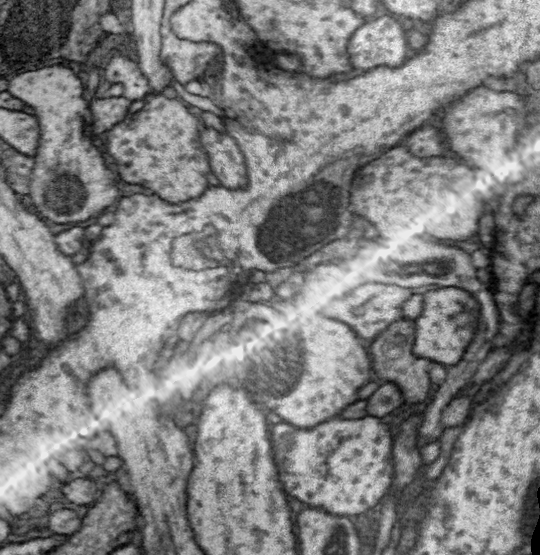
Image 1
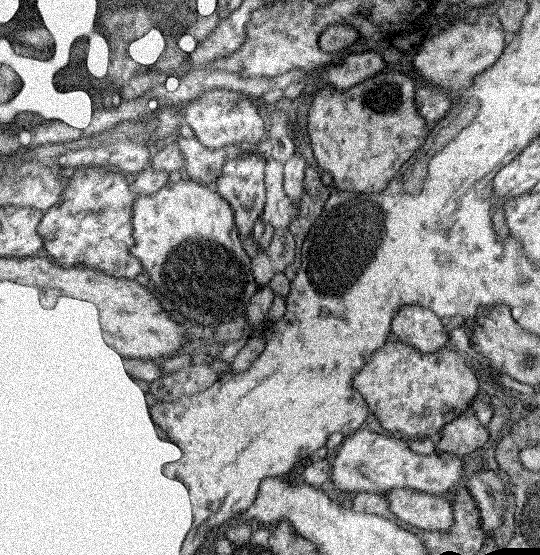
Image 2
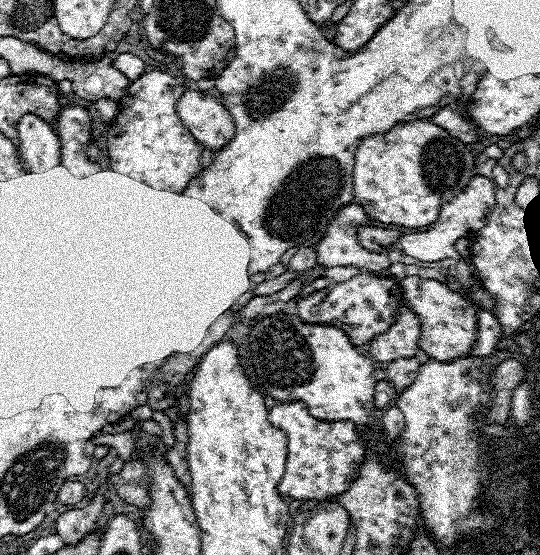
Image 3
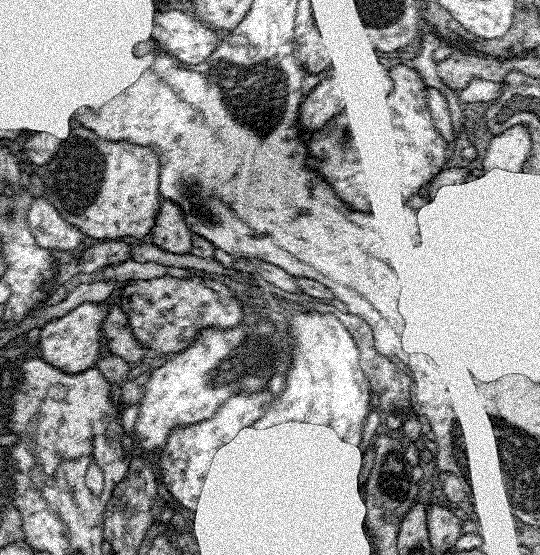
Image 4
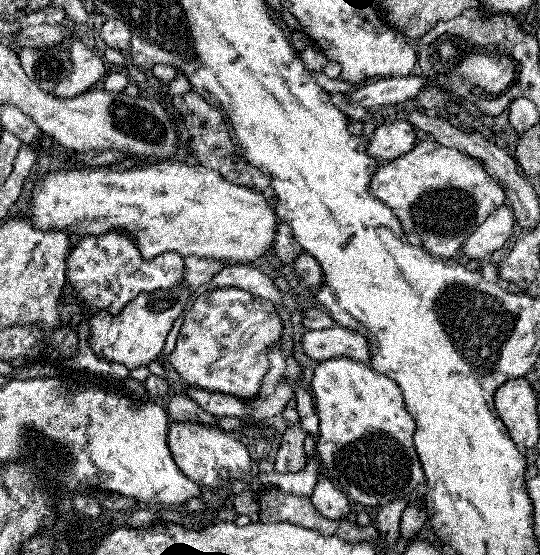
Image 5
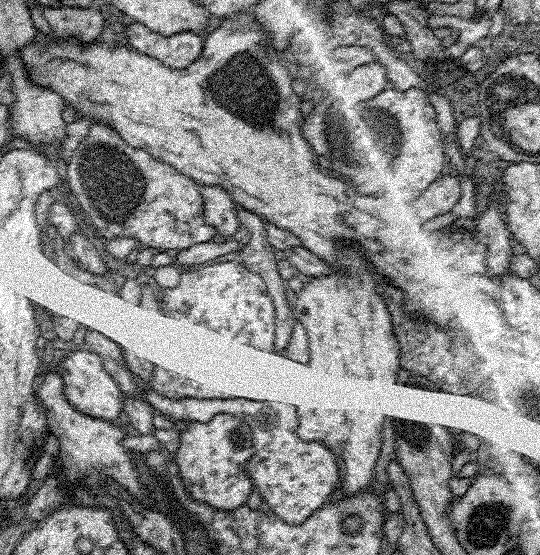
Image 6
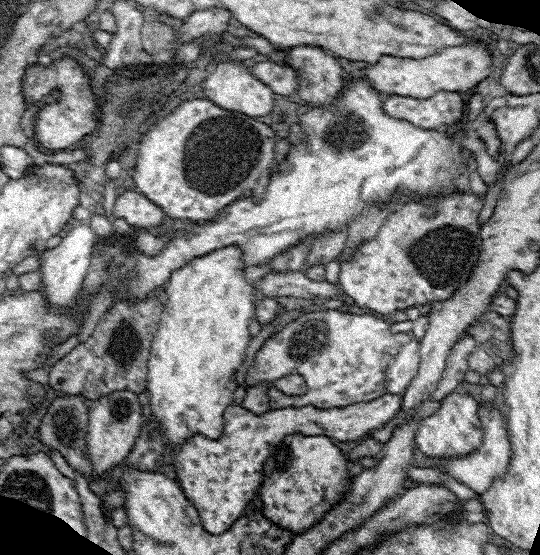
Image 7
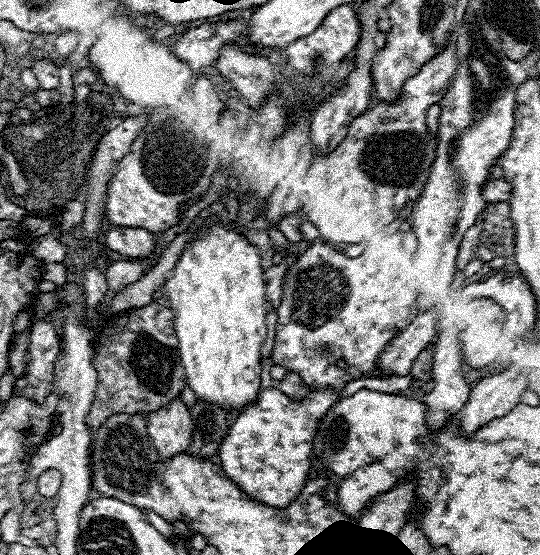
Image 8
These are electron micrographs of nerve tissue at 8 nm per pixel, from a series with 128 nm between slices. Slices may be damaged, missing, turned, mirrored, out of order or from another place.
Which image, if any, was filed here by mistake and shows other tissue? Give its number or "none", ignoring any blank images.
none

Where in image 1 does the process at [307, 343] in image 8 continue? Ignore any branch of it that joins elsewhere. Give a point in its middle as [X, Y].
[368, 313]

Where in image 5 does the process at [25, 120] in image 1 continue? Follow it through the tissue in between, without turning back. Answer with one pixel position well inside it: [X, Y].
[390, 92]

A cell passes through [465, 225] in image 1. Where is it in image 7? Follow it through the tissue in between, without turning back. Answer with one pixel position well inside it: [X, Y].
[422, 255]

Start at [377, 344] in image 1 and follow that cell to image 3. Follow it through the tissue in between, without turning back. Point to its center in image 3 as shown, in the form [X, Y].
[399, 343]

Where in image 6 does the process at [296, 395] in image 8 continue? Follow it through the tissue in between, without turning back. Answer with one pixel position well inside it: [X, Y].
[258, 256]

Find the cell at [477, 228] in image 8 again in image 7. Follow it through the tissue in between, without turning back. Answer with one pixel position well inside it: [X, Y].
[456, 367]

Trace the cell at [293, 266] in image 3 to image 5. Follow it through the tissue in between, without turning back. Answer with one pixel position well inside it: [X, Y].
[315, 319]

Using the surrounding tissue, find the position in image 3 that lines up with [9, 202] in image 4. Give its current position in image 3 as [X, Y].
[514, 184]

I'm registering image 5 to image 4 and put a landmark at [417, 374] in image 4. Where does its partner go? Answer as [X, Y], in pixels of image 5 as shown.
[221, 111]

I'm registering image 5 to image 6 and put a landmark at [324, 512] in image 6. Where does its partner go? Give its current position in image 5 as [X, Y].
[74, 235]

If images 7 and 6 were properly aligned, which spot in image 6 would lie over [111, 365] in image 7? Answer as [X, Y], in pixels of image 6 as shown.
[432, 351]

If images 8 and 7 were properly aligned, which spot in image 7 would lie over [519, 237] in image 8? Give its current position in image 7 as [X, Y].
[521, 355]

